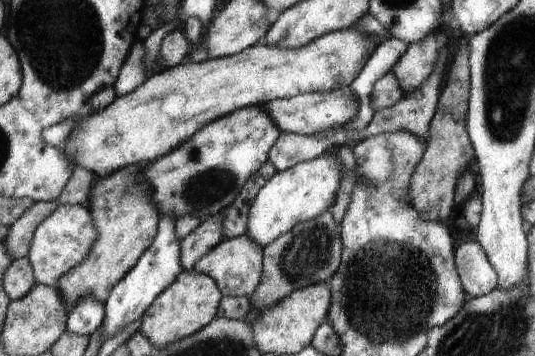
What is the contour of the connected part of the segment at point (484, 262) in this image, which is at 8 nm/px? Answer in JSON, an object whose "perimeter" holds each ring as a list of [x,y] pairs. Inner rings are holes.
{"perimeter":[[[477,241],[457,247],[456,268],[471,298],[489,294],[499,286],[499,273]]]}

